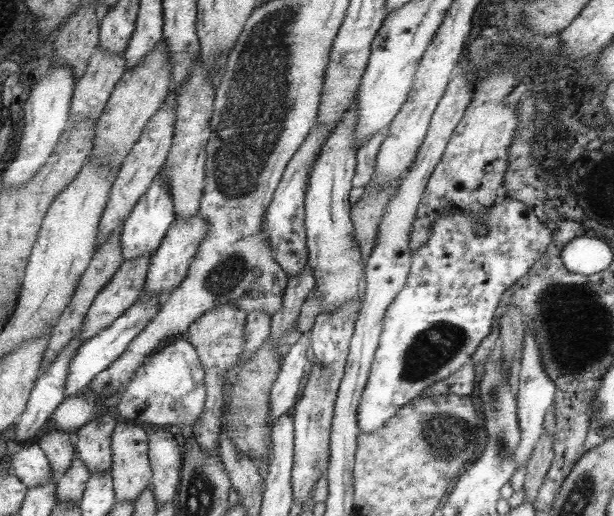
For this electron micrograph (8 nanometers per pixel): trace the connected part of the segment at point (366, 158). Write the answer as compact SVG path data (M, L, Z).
M389 129L373 138L369 138L356 153L356 170L352 179L354 187L364 187L372 179L376 170L376 157L380 153L381 142L389 135Z

